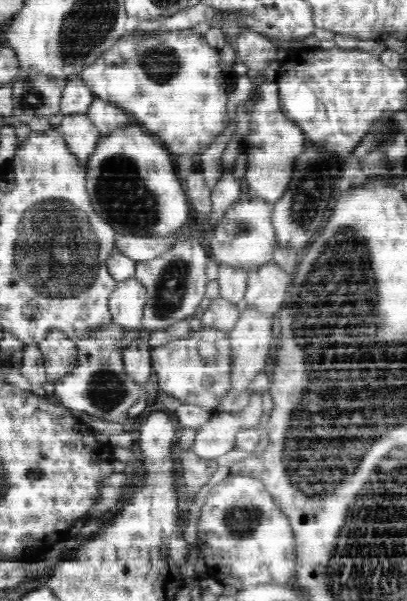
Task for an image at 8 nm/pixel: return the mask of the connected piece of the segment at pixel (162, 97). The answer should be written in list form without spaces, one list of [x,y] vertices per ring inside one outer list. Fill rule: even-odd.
[[[191,28],[177,31],[127,32],[109,51],[91,63],[79,77],[95,98],[119,105],[120,109],[133,113],[143,130],[152,134],[175,155],[202,154],[213,139],[226,130],[228,117],[227,99],[234,91],[239,70],[225,64],[219,50],[211,47],[204,36]]]

